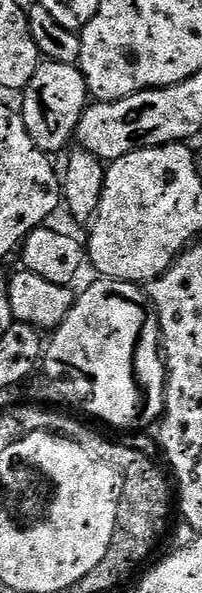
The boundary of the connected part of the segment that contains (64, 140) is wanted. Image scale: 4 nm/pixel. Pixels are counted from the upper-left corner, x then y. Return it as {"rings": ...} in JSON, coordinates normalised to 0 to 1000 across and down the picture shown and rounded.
{"rings":[[[203,105],[139,147],[109,155],[119,180],[109,192],[119,209],[188,251],[257,265],[272,255],[297,255],[337,239],[361,238],[396,212],[416,189],[446,174],[426,130],[366,106]]]}

